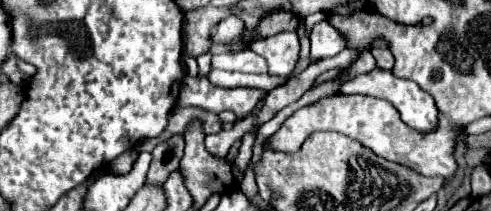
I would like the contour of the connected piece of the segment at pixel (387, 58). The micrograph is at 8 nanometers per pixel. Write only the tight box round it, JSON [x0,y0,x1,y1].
[370,48,394,70]

